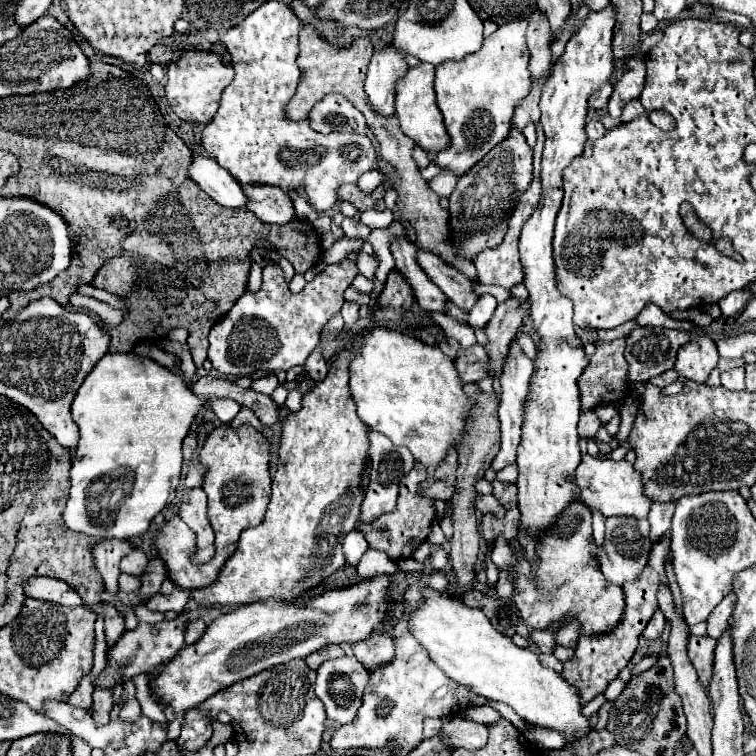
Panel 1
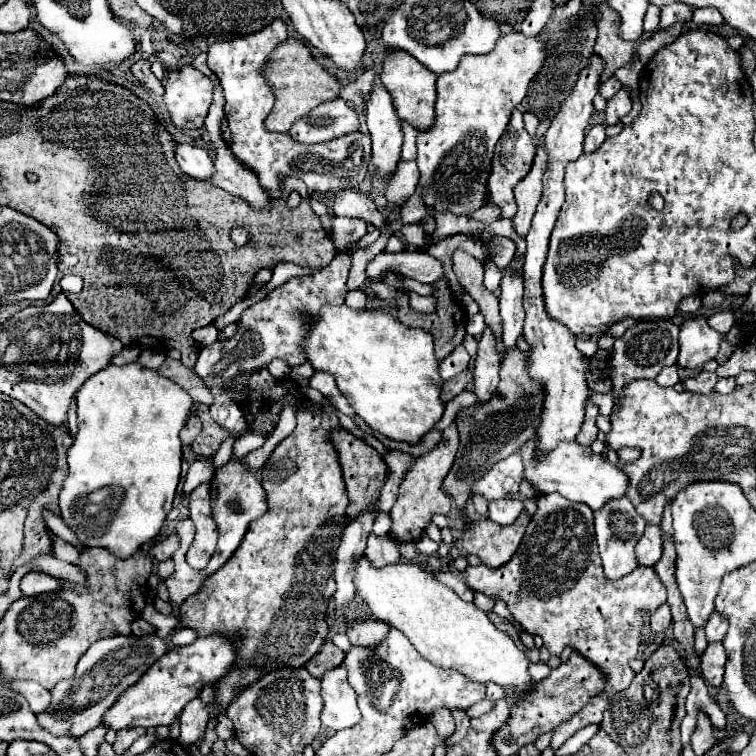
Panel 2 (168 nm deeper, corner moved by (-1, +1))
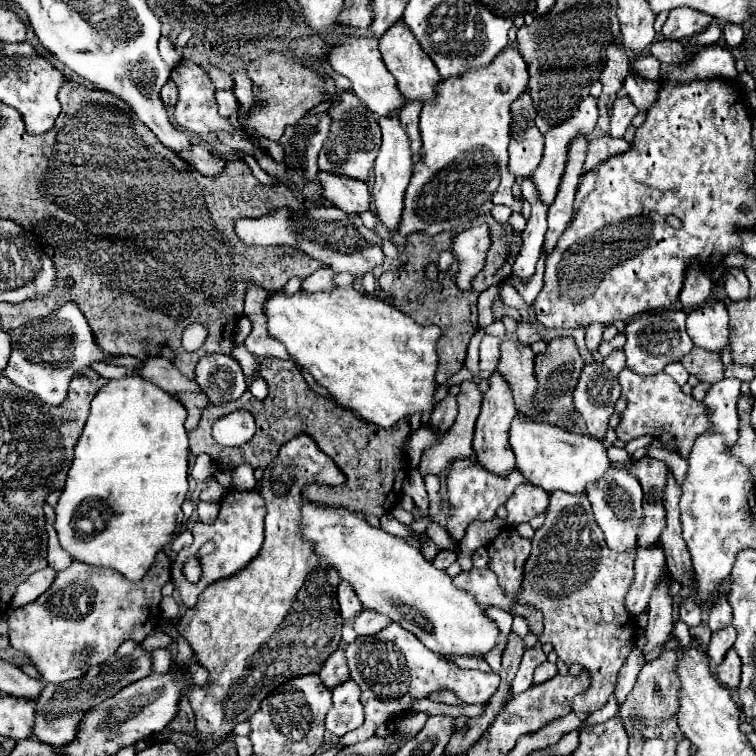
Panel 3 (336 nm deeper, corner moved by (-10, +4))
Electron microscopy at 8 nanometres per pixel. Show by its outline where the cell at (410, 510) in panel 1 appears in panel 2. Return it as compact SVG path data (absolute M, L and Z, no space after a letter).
M455 423L449 425L445 431L443 431L443 436L441 443L415 459L413 467L407 471L407 475L403 477L401 481L401 487L399 487L399 497L389 513L391 517L391 539L399 539L399 543L409 543L409 541L417 541L423 533L425 533L425 527L431 523L431 517L435 513L449 513L451 509L451 499L449 495L441 489L443 485L443 479L445 475L449 473L451 465L453 465L456 454L459 448L459 433L457 433L457 427Z

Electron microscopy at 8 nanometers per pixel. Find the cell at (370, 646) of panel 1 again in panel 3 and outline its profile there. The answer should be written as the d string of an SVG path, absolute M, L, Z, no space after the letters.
M362 610L356 620L354 620L354 630L356 634L364 636L364 634L376 634L380 632L384 626L388 626L390 620L388 616L384 614L378 614L378 612L372 612L372 610Z

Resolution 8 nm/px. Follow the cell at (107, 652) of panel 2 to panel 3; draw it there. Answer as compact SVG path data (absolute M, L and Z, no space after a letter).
M128 640L116 650L116 654L106 664L94 666L82 678L68 680L68 682L62 682L62 684L46 684L44 692L36 700L36 720L34 720L34 726L32 726L34 738L38 738L40 742L50 744L54 748L68 744L70 740L74 740L78 722L80 722L80 718L84 716L86 710L90 710L94 704L104 702L106 698L114 696L124 686L148 676L150 666L152 666L152 656L146 654L140 648L140 644L134 644L134 642Z

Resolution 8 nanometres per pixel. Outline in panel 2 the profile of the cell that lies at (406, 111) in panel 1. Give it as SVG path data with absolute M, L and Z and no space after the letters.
M397 49L395 55L389 55L383 61L383 69L379 77L393 97L393 105L395 105L399 119L407 121L417 131L427 131L429 127L433 127L435 123L435 81L437 81L437 75L433 71L427 71L427 67L423 67L417 59L411 59L411 55Z

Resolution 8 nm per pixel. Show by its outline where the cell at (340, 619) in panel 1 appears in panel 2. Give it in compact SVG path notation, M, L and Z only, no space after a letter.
M209 635L197 637L195 643L185 647L173 647L135 687L129 687L125 695L107 711L103 721L107 727L119 731L123 727L157 727L171 725L177 721L183 707L193 701L205 685L215 685L225 673L229 673L231 663L235 663L235 647L231 647L229 635Z

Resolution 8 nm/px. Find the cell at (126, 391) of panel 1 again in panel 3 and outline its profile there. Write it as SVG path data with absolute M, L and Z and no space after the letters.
M130 374L128 378L124 380L110 380L104 388L98 390L98 394L94 396L92 400L92 410L90 410L90 416L88 416L88 422L84 426L84 432L82 436L78 438L78 444L76 444L76 454L74 454L74 462L70 466L70 472L68 472L68 478L66 478L66 484L62 488L62 494L54 506L56 510L56 532L58 532L58 538L60 538L60 546L72 556L72 560L80 560L84 564L90 564L90 566L98 566L98 568L112 568L112 570L118 570L120 574L124 574L130 582L140 582L144 578L144 574L150 570L150 566L154 564L154 558L158 554L158 550L164 548L164 544L168 544L174 536L174 532L178 530L180 522L184 520L184 514L182 514L182 502L184 502L184 496L188 492L188 455L189 441L186 436L186 430L184 430L184 420L186 420L186 410L184 406L170 394L166 394L164 390L156 388L154 384L150 382L144 382L142 378Z

